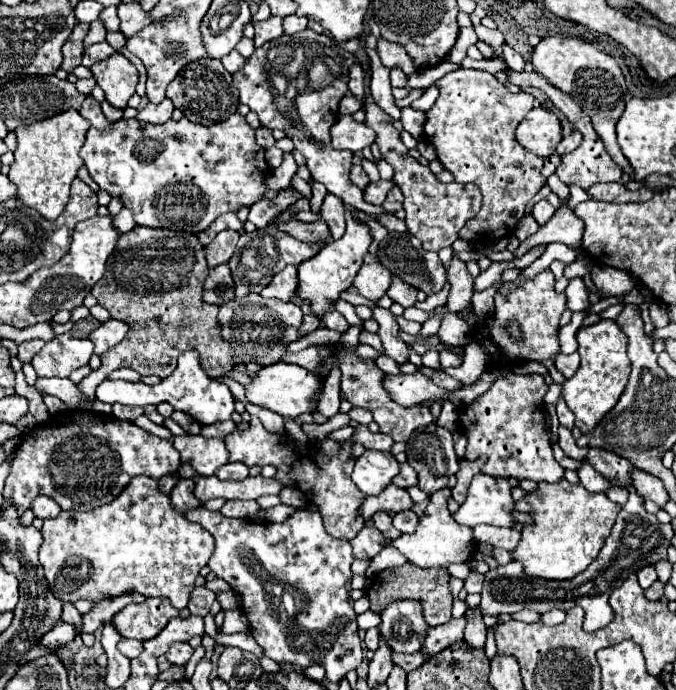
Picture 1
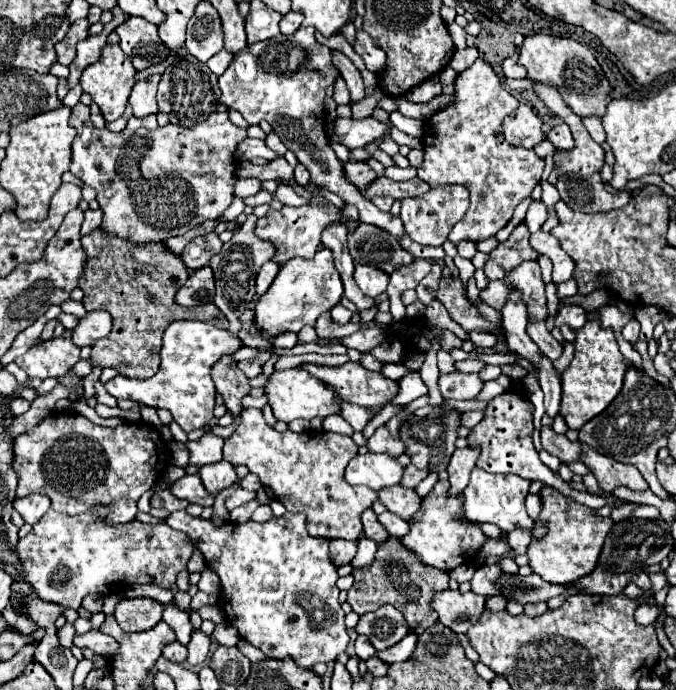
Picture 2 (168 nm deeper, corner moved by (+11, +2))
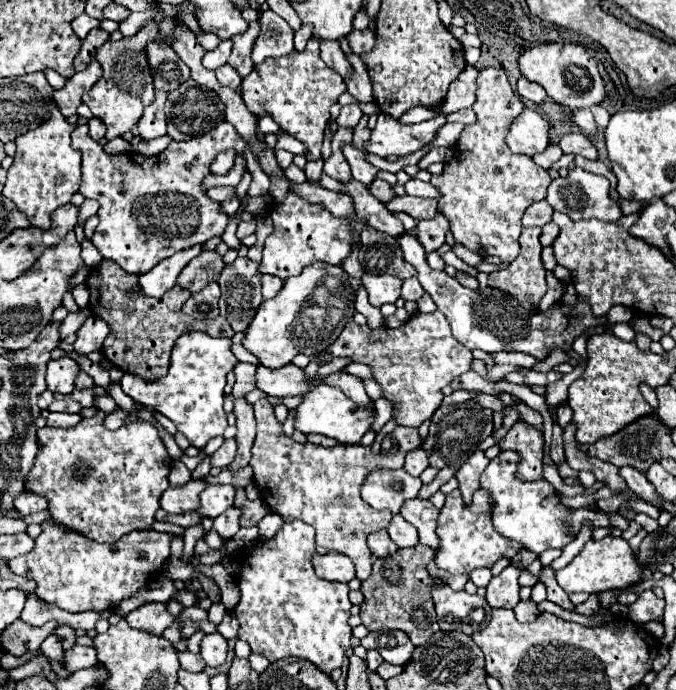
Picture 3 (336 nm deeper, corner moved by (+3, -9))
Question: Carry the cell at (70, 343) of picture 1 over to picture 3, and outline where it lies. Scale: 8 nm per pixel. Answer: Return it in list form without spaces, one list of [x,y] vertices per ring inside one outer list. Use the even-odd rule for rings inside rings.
[[[60,357],[56,361],[48,363],[46,371],[46,383],[52,393],[72,393],[74,391],[74,379],[80,373],[78,363],[72,357]]]

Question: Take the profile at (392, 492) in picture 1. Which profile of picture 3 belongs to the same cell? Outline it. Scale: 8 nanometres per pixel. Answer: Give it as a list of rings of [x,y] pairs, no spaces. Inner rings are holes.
[[[408,499],[400,509],[400,515],[418,529],[420,543],[428,545],[432,549],[436,549],[440,545],[438,535],[436,535],[438,513],[440,511],[430,501],[422,501],[422,499]]]

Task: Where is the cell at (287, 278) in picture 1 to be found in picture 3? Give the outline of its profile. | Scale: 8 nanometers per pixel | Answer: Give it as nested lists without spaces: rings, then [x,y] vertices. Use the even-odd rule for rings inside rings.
[[[264,275],[262,277],[262,295],[264,295],[264,299],[276,297],[276,293],[282,289],[282,285],[284,285],[282,279],[278,279],[274,275]]]

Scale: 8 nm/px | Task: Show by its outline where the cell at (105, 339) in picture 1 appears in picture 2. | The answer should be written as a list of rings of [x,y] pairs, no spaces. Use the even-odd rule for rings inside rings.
[[[92,310],[78,320],[78,326],[72,330],[72,342],[76,346],[92,346],[96,340],[106,338],[112,328],[112,318],[104,310]]]

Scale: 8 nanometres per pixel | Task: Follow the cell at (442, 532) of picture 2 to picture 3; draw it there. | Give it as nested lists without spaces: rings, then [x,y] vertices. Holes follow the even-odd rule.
[[[452,491],[446,495],[446,503],[438,515],[438,567],[450,575],[470,575],[478,567],[492,567],[500,557],[512,559],[518,549],[518,543],[504,539],[498,531],[494,531],[490,515],[488,515],[488,495],[484,491],[476,491],[474,501],[466,505],[462,501],[460,491]]]

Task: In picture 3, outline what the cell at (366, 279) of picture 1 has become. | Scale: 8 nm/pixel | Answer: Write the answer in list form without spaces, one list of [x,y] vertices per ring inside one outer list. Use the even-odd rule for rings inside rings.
[[[364,273],[360,281],[366,287],[370,303],[374,307],[382,307],[384,303],[396,303],[396,299],[400,297],[402,281],[396,279],[396,277],[390,277],[390,275],[368,275],[368,273]]]

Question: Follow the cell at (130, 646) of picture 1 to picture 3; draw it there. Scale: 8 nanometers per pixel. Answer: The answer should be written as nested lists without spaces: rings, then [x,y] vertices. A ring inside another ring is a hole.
[[[74,645],[70,651],[64,653],[64,663],[70,673],[74,673],[78,669],[92,667],[98,663],[97,651],[94,647]]]

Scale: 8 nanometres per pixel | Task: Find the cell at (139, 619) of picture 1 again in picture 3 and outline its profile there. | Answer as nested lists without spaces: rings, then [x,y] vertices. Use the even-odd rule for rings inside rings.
[[[144,603],[142,607],[130,611],[124,619],[132,629],[152,635],[162,635],[164,629],[174,621],[174,617],[166,611],[164,603]]]

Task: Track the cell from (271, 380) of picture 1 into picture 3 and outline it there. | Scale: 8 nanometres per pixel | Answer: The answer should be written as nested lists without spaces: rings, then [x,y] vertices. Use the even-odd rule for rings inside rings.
[[[322,383],[314,387],[310,393],[306,393],[306,397],[302,397],[302,403],[294,409],[294,413],[296,413],[294,429],[302,431],[304,435],[320,433],[320,435],[334,437],[340,443],[352,445],[352,443],[358,443],[362,435],[370,429],[374,409],[360,409],[356,407],[356,403],[348,401],[348,397],[338,387],[328,387]]]

